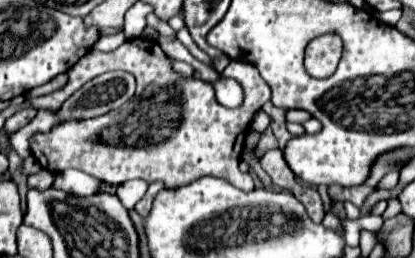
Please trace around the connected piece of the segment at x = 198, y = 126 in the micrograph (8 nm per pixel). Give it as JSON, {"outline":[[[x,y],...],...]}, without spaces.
{"outline":[[[148,38],[126,40],[112,52],[90,50],[76,66],[68,71],[68,82],[52,94],[26,97],[35,109],[58,110],[63,102],[90,78],[108,70],[128,70],[142,82],[138,94],[126,104],[126,110],[112,110],[110,114],[90,120],[62,122],[50,132],[37,133],[30,138],[30,148],[42,168],[50,172],[64,172],[68,168],[82,170],[98,180],[120,186],[126,180],[140,178],[148,184],[162,182],[166,188],[182,188],[206,174],[220,176],[232,186],[252,192],[254,180],[250,174],[238,170],[244,150],[246,128],[252,116],[270,98],[270,88],[260,78],[260,72],[246,62],[232,60],[228,64],[228,78],[236,78],[244,86],[244,104],[238,110],[228,110],[218,104],[214,90],[200,78],[184,78],[170,66],[168,56],[158,42]]]}

